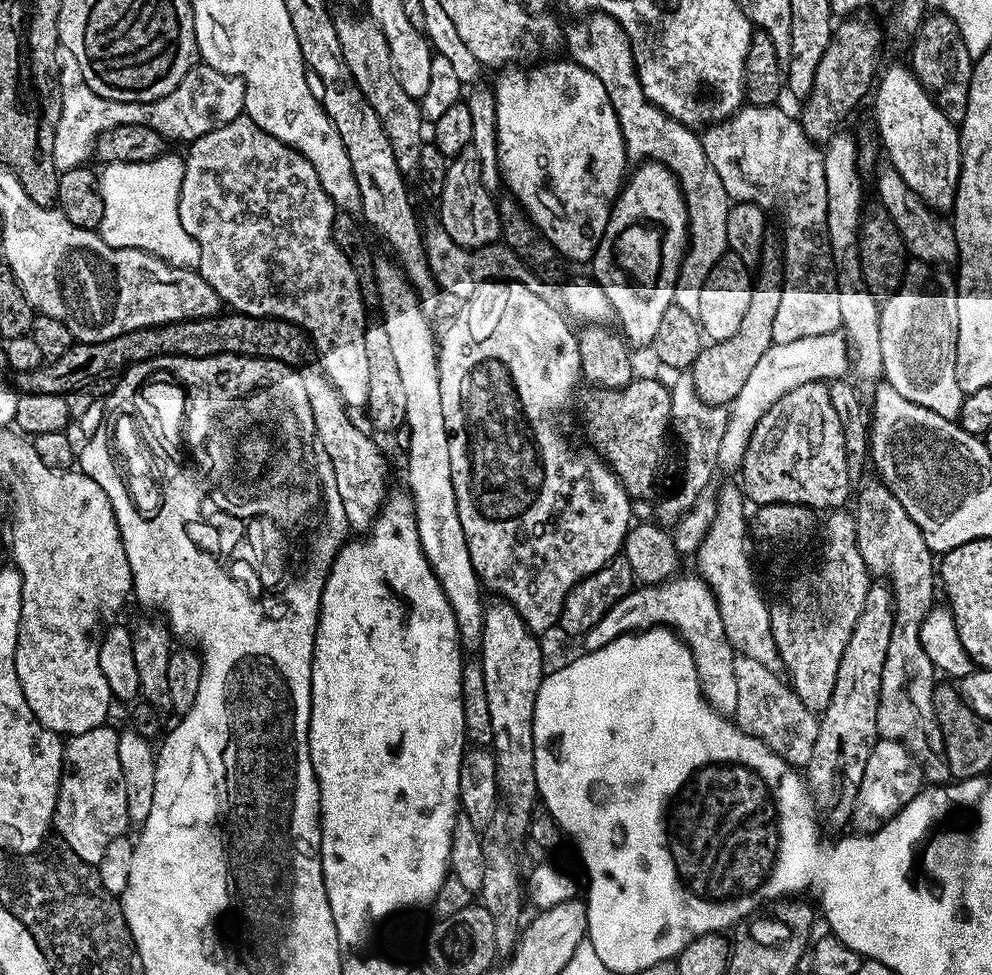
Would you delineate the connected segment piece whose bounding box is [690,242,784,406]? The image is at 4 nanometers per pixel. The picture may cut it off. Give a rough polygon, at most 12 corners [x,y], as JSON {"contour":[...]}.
{"contour":[[765,243],[750,306],[730,338],[701,347],[690,373],[702,402],[731,405],[773,344],[781,249]]}

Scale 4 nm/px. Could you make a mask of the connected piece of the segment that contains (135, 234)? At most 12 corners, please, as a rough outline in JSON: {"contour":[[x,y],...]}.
{"contour":[[184,156],[105,164],[99,234],[195,269]]}

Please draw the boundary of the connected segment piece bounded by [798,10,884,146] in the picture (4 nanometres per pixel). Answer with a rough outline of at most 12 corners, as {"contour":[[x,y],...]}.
{"contour":[[861,10],[835,25],[798,112],[817,145],[878,76],[884,32]]}

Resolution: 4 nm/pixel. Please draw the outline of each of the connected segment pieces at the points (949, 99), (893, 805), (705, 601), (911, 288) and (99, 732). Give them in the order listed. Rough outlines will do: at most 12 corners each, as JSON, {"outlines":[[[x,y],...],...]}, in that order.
{"outlines":[[[946,13],[925,15],[910,67],[959,122],[974,58]],[[877,739],[854,809],[857,829],[893,820],[924,771],[898,740]],[[699,575],[623,596],[587,633],[603,648],[653,622],[692,652],[721,714],[738,706],[734,649]],[[913,259],[879,305],[883,379],[955,421],[956,286]],[[118,732],[67,737],[54,832],[98,866],[130,828]]]}

